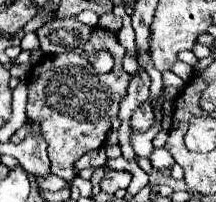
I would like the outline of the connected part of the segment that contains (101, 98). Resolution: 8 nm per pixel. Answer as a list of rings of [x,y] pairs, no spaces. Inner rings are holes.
[[[95,29],[93,37],[85,43],[83,55],[47,55],[31,69],[27,117],[39,125],[39,131],[47,141],[53,175],[59,175],[65,181],[71,181],[75,177],[73,163],[83,153],[99,149],[103,145],[105,133],[111,129],[111,121],[117,117],[119,103],[127,95],[131,77],[123,71],[125,49],[119,45],[115,35],[117,33],[113,31]],[[97,51],[109,51],[115,59],[113,69],[105,75],[99,75],[87,59],[87,55],[93,55]]]

